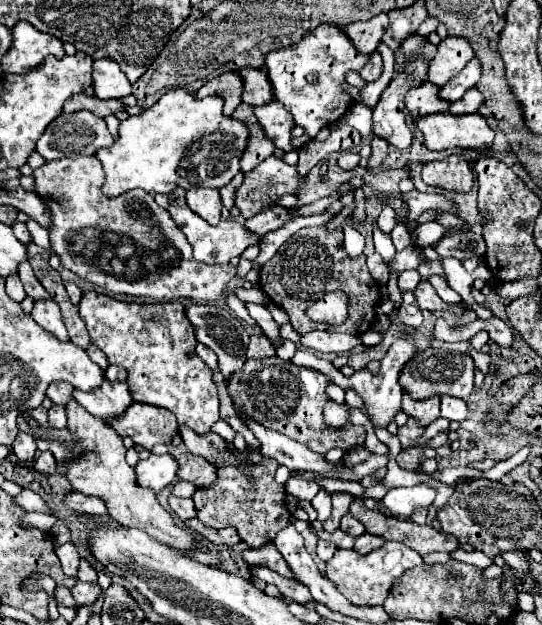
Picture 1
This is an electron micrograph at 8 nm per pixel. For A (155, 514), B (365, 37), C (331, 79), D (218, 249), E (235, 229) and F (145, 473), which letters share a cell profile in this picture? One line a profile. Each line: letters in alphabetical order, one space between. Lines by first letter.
A
B
C
D E
F

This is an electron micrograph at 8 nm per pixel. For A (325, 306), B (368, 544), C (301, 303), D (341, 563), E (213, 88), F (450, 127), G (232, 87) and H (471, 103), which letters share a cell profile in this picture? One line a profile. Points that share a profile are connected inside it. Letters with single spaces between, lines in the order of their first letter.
A
B
C
D
E G
F
H

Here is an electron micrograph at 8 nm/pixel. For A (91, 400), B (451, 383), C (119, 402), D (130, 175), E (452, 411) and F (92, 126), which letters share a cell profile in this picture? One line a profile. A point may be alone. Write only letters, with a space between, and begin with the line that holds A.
A C
B
D
E
F

